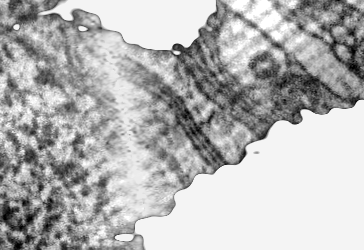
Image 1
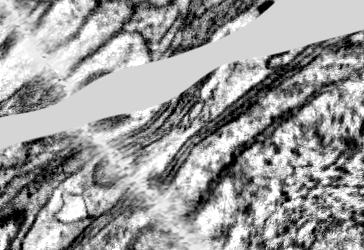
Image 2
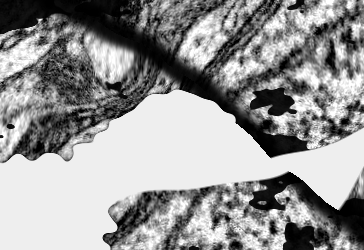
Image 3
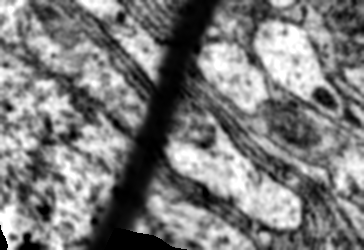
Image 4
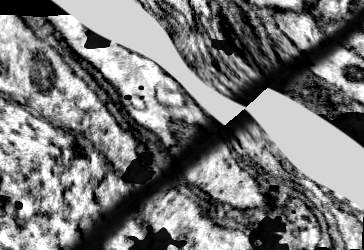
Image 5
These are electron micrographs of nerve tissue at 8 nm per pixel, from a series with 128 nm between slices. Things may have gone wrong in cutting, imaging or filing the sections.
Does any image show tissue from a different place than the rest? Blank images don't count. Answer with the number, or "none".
none

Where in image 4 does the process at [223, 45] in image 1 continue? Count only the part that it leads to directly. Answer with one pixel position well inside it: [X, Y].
[225, 66]

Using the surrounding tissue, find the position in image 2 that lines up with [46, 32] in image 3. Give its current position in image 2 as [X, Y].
[5, 68]

